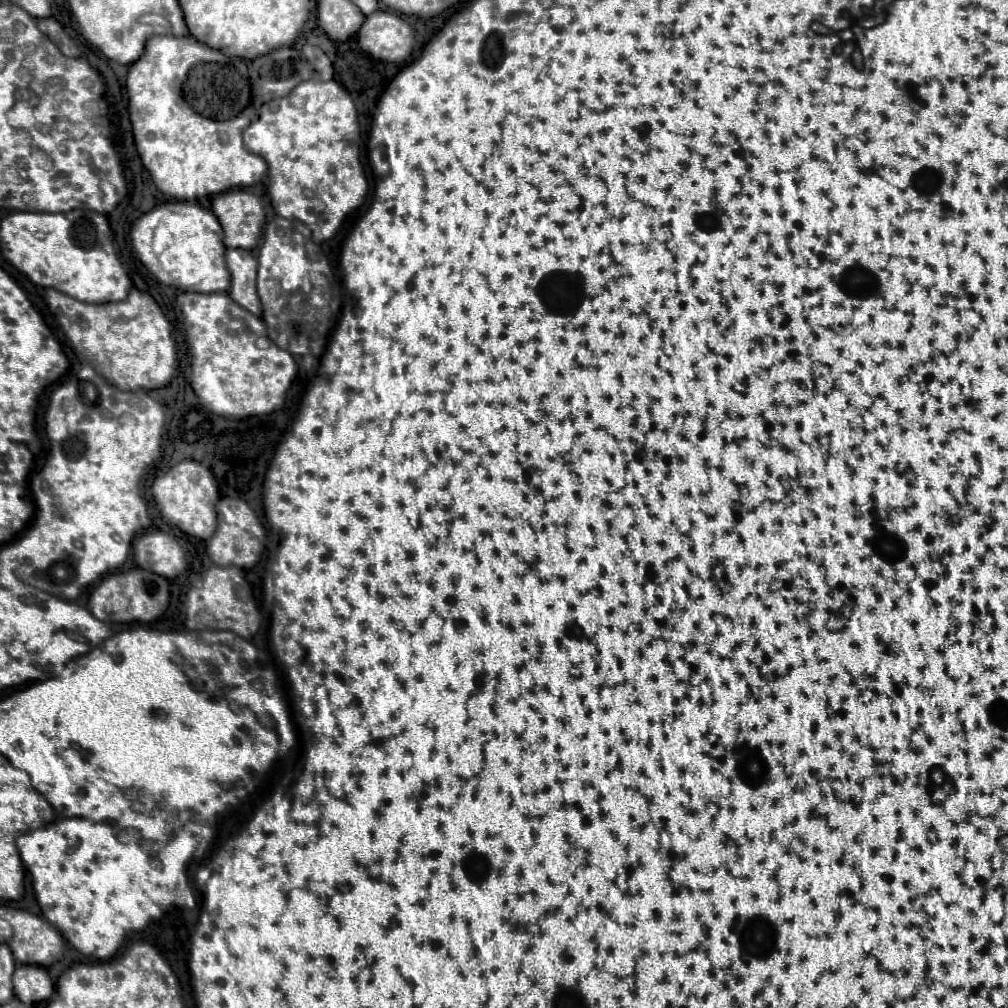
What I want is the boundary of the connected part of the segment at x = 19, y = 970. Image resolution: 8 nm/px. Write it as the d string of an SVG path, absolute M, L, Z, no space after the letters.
M17 964L15 974L13 974L13 984L15 984L15 996L23 1004L35 1004L35 1002L49 1000L53 994L53 982L47 970L41 966Z

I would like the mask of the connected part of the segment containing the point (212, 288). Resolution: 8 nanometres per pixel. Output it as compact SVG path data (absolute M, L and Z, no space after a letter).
M169 201L155 206L151 212L143 214L131 228L131 244L141 260L141 264L163 284L187 290L187 292L227 292L231 276L225 264L225 246L221 224L211 210L189 204L188 201Z

